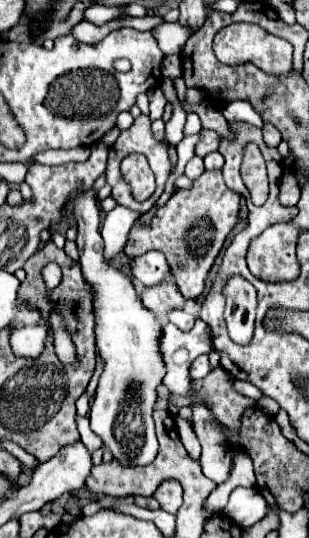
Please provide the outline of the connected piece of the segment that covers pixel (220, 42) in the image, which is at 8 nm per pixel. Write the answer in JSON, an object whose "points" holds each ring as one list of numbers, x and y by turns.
{"points":[[231,23,225,29,221,29,215,35,215,43,213,43,215,55,219,61,223,61,225,65,241,65,245,61,255,63,261,71,269,73,269,75,289,75,293,73,293,65,291,65,291,45,281,39,271,35,269,31,261,29,259,25,253,23]]}

